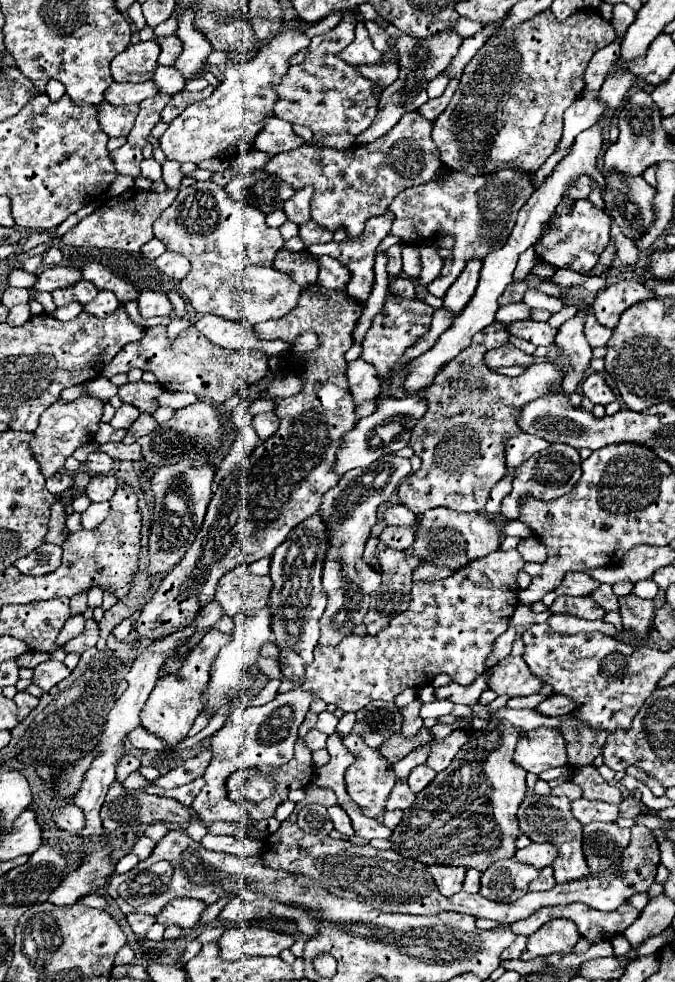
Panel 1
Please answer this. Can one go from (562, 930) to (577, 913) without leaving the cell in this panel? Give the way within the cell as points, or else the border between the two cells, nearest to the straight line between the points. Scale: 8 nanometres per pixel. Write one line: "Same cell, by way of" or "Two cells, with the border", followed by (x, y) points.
Two cells, with the border (528, 937), (535, 934), (542, 926), (547, 925), (548, 922), (558, 918), (565, 918), (574, 922), (581, 936)

